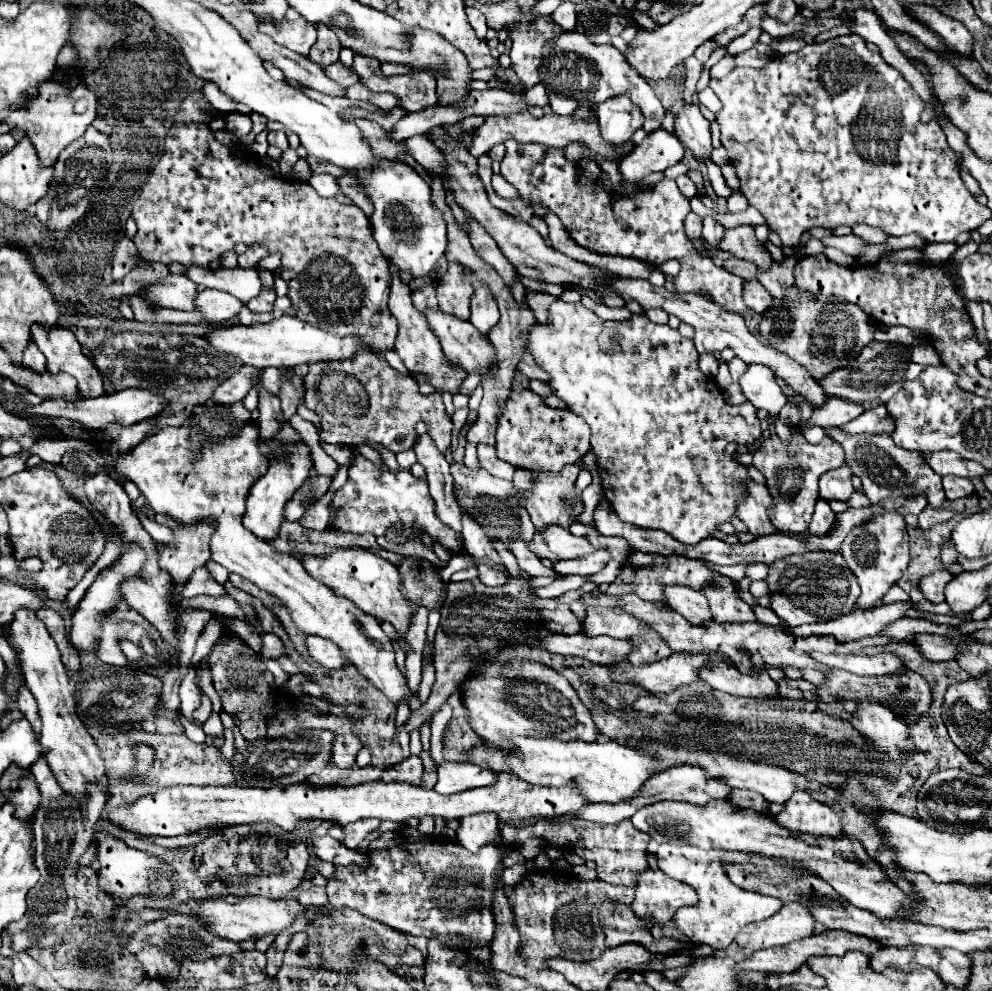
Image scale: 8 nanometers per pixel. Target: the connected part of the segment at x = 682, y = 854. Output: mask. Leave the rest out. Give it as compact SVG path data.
M661 843L656 853L660 871L664 871L672 879L678 879L694 887L700 899L696 907L678 909L672 921L696 945L706 943L714 949L726 949L732 943L732 935L738 933L744 925L772 917L774 913L780 911L782 905L778 897L766 897L736 887L728 879L724 863L719 863L724 854L726 855L727 851L721 849L705 851L688 843Z

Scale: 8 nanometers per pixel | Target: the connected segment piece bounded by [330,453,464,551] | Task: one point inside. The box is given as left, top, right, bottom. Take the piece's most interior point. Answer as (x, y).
(372, 499)

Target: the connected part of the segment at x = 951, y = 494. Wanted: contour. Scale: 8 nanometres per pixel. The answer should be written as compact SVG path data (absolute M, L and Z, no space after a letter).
M946 475L942 479L942 483L944 483L944 491L946 491L948 499L960 499L960 497L972 497L974 495L974 485L970 479Z

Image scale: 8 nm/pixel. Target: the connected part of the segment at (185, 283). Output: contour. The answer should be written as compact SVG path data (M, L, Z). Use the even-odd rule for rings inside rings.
M168 275L160 283L148 285L146 293L152 301L160 303L160 307L196 311L198 285L192 283L192 279L188 279L186 275Z

